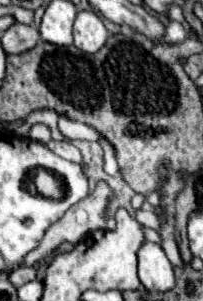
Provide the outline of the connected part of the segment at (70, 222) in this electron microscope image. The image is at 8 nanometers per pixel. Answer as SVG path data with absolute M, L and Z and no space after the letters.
M101 181L91 195L87 195L77 205L73 205L55 225L51 225L51 229L47 229L43 241L39 243L39 249L33 249L25 257L23 265L33 265L39 259L45 259L53 249L57 249L65 241L79 243L89 233L107 229L105 213L113 195L115 195L113 187Z

